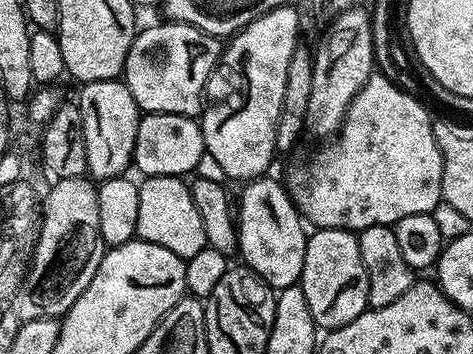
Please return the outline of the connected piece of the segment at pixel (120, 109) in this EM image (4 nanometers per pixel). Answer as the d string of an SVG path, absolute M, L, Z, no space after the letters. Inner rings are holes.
M121 79L116 81L87 81L80 86L80 89L81 94L75 97L75 104L80 107L83 115L83 143L85 144L88 176L98 182L122 176L133 164L136 132L139 130L139 123L143 116L141 108L135 103L131 91Z

